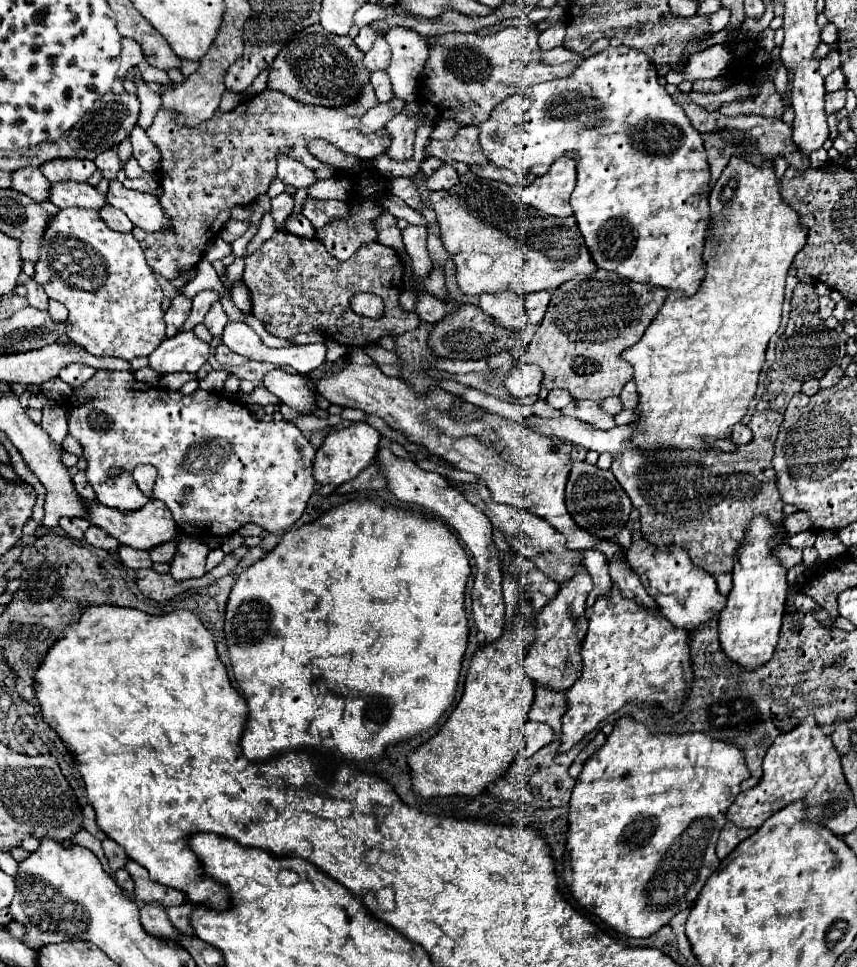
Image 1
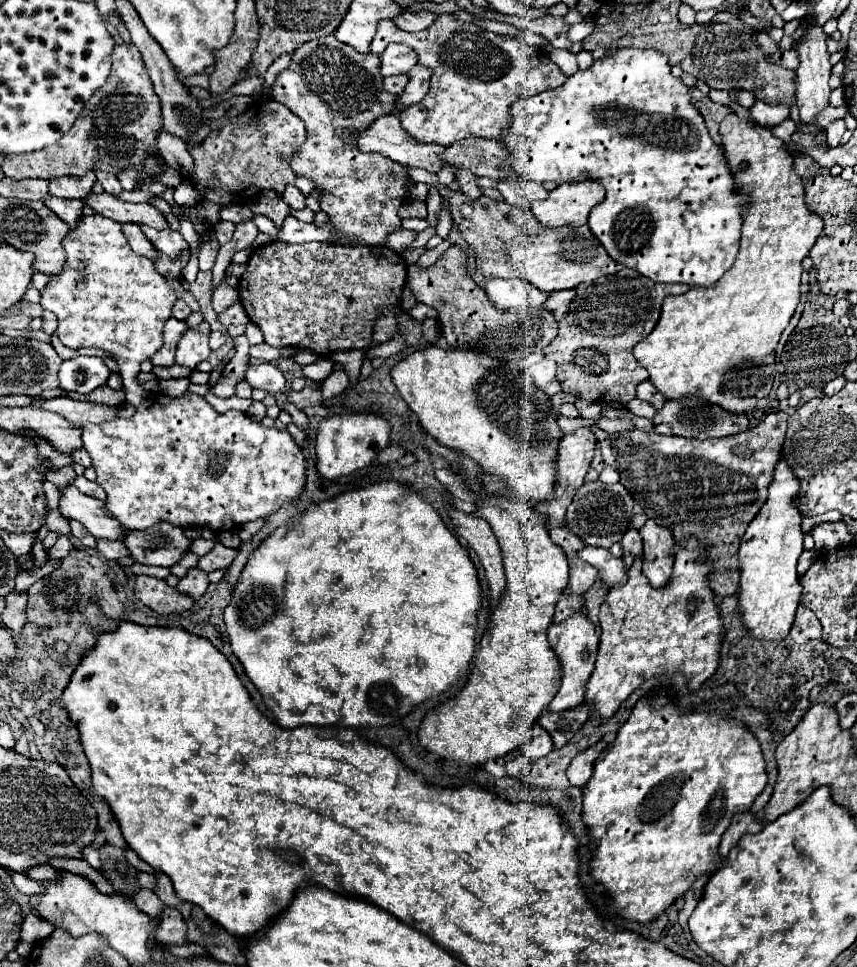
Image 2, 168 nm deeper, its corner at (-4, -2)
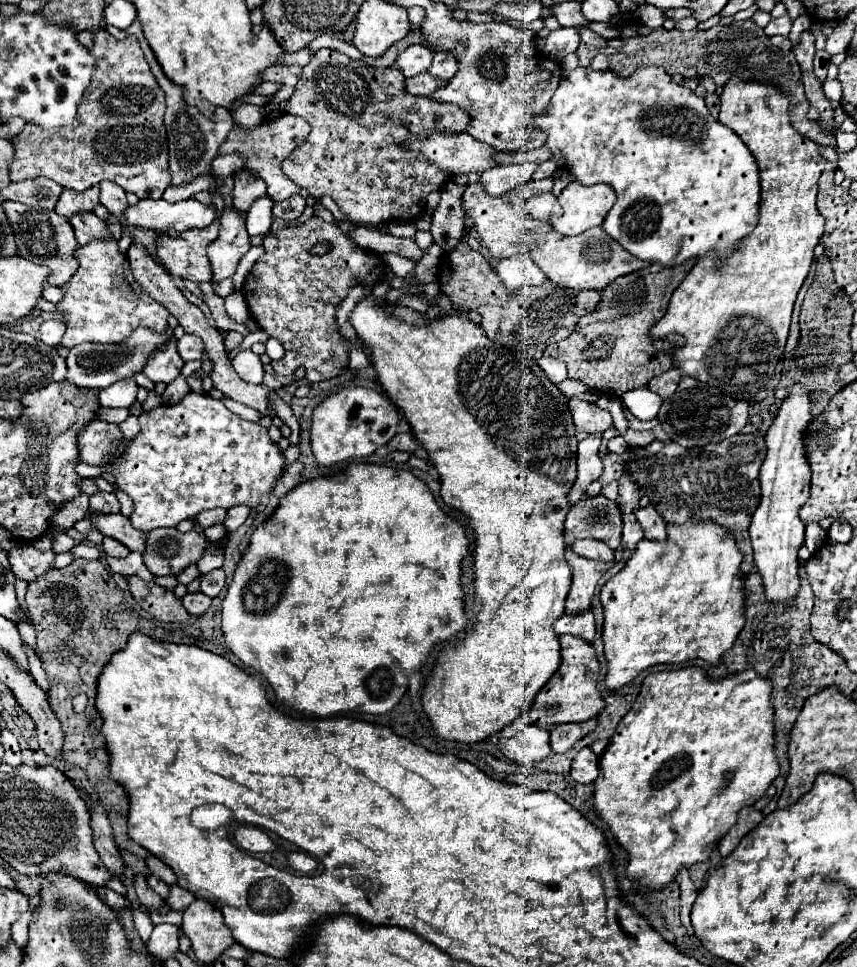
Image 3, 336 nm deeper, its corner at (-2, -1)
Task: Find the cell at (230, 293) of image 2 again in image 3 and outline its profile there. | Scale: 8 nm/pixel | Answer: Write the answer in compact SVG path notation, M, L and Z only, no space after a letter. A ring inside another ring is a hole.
M223 208L219 236L207 248L207 256L213 266L213 282L231 278L249 248L251 244L245 230L245 214L237 208Z

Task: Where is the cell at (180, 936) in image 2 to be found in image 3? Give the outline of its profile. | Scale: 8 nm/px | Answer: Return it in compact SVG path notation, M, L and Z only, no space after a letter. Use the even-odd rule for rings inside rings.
M135 874L133 884L135 884L135 892L137 892L139 902L141 902L149 912L157 912L157 910L165 904L165 900L147 886L147 878L145 878L143 874Z

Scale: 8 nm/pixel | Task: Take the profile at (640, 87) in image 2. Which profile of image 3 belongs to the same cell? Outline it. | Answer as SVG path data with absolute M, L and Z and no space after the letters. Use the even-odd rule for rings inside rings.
M645 66L645 68L637 68L633 72L633 76L629 78L621 78L613 72L599 72L593 68L575 68L569 70L559 88L553 94L553 100L547 108L547 112L543 116L535 118L535 124L547 132L547 142L545 146L553 152L553 160L563 168L569 170L571 174L575 174L577 182L581 184L609 184L615 192L617 192L617 204L611 208L611 212L607 214L605 222L603 222L603 230L615 238L627 252L631 252L635 258L639 260L649 260L649 262L661 262L663 266L679 266L689 258L699 258L705 256L709 250L717 250L719 258L727 258L731 254L731 250L737 246L737 242L747 236L759 218L759 170L755 164L755 158L751 154L751 150L747 150L747 146L741 142L741 138L727 126L723 126L717 118L711 116L711 112L705 106L705 100L695 96L693 90L685 88L683 84L675 84L671 82L671 76L663 70L663 68L655 68L655 66Z

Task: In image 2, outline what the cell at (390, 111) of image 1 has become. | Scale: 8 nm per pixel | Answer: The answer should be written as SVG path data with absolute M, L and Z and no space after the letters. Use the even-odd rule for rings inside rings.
M415 65L409 71L409 77L411 79L409 79L403 95L397 97L393 113L401 113L401 111L409 109L411 105L419 103L425 97L425 93L429 91L429 75L431 75L431 71L427 67L421 67L421 65Z

